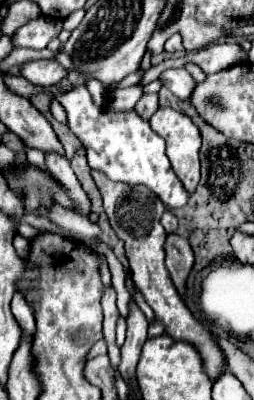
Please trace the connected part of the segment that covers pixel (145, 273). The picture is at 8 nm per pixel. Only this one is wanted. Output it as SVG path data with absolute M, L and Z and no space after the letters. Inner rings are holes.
M92 169L92 177L96 181L96 187L102 193L104 211L110 219L110 225L114 227L116 235L124 241L126 257L130 261L130 273L132 273L136 287L140 289L140 293L148 301L148 305L154 309L156 319L166 327L166 333L172 339L188 341L198 347L198 351L204 359L206 373L214 381L216 375L220 375L220 371L226 369L224 355L220 353L220 347L214 343L210 331L200 321L196 321L194 315L190 313L190 309L182 303L182 299L180 299L174 283L168 279L168 271L164 267L164 239L168 235L164 231L164 227L160 225L160 217L166 211L164 203L160 203L160 199L156 199L156 195L152 195L152 191L148 191L146 187L128 187L128 183L112 183L110 179L104 179L104 175L100 175L100 171L96 171L96 169Z

